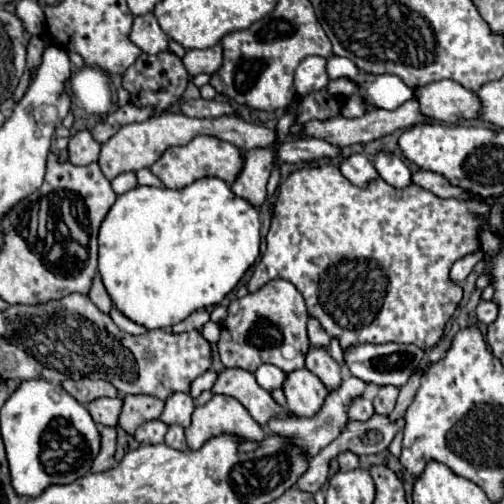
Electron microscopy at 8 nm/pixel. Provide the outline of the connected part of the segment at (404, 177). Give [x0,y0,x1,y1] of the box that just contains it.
[374,151,412,189]

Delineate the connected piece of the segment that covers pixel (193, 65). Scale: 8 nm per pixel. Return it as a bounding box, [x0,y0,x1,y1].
[182,45,222,77]

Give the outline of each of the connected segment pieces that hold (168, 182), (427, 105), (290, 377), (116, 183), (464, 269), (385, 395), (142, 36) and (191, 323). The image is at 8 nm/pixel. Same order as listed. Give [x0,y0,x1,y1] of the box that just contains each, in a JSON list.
[[150,135,242,189],[414,81,480,125],[282,367,328,417],[112,173,138,195],[450,251,484,283],[374,385,398,415],[130,13,168,55],[172,309,210,333]]

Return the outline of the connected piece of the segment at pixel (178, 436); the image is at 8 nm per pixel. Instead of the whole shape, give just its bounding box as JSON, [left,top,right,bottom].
[166,425,186,451]

